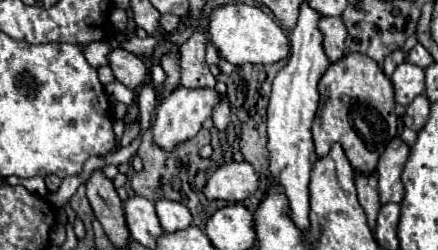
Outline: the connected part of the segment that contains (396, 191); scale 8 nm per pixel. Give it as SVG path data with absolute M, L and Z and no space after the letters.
M394 137L386 151L380 155L378 161L378 191L382 203L400 203L404 197L404 185L402 185L402 169L410 155L410 147L400 139Z

